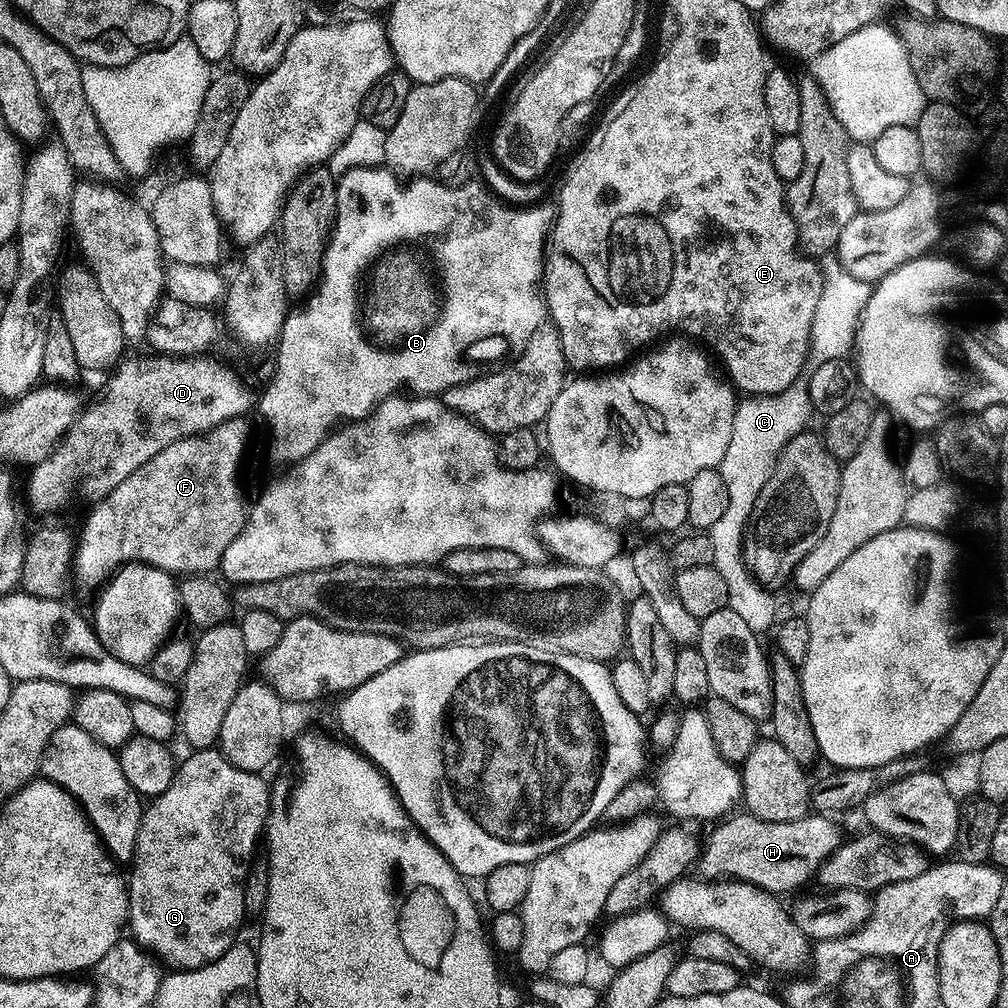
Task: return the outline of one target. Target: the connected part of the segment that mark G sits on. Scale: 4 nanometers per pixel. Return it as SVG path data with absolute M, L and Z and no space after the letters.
M215 747L193 751L190 755L179 761L176 769L176 777L172 780L171 786L161 796L155 797L145 807L144 817L138 826L138 838L136 839L136 852L132 855L130 867L132 873L127 873L126 883L128 886L128 923L131 939L135 940L145 952L151 954L161 965L169 964L167 967L172 970L189 972L195 968L206 966L214 962L232 944L237 943L236 931L240 923L246 920L244 910L244 886L242 881L248 877L248 870L253 863L252 851L256 848L256 839L261 839L266 828L268 809L270 807L270 784L263 780L264 776L255 772L244 772L236 769L223 753Z

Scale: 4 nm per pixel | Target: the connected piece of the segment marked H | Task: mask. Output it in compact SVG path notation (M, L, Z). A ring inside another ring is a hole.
M751 814L736 815L713 827L717 828L698 857L701 877L743 880L773 894L792 892L811 876L813 879L842 843L840 828L828 814L809 814L794 822L766 822Z

